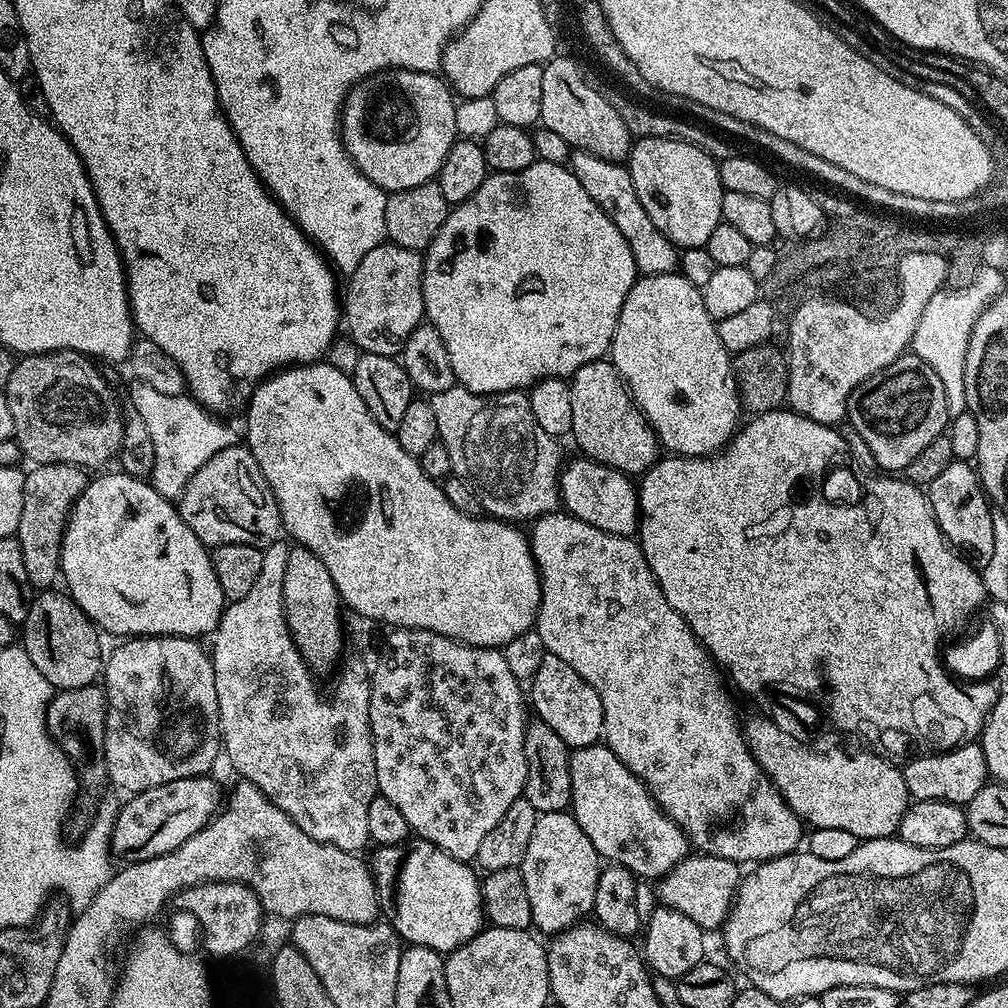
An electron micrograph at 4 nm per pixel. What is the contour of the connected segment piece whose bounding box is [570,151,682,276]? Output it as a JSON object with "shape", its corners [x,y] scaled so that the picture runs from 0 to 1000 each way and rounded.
{"shape":[[[568,150],[565,155],[565,166],[569,177],[577,181],[577,188],[593,200],[597,212],[613,224],[613,229],[617,231],[617,236],[621,236],[621,244],[625,244],[625,252],[629,254],[632,271],[640,274],[652,274],[662,270],[672,269],[676,261],[677,254],[672,243],[645,220],[645,212],[641,212],[641,207],[637,205],[637,200],[633,200],[633,188],[629,188],[629,177],[625,177],[622,166],[618,162],[593,157],[584,151]]]}

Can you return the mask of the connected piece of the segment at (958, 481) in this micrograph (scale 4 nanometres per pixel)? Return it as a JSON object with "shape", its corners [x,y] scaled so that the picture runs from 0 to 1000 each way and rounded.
{"shape":[[[945,458],[919,481],[921,501],[925,503],[927,514],[940,539],[969,564],[975,565],[982,558],[986,546],[985,501],[982,499],[976,483],[972,480],[972,470],[960,458]]]}

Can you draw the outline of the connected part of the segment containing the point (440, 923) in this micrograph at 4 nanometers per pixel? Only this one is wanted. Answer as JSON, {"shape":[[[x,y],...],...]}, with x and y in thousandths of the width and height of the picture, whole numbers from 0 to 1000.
{"shape":[[[416,831],[406,832],[400,837],[383,837],[372,844],[367,849],[367,860],[373,872],[375,901],[378,906],[385,905],[388,921],[398,934],[443,946],[466,935],[466,931],[470,931],[481,920],[480,896],[476,886],[478,873],[475,868],[472,870],[473,862],[467,856],[450,851],[435,839]]]}

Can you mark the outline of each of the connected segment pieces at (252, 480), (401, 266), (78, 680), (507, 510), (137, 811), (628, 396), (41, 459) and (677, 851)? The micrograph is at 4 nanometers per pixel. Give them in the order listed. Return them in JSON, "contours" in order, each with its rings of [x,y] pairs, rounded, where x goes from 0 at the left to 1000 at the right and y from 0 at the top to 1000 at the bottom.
{"contours":[[[[244,442],[225,444],[212,450],[212,454],[188,474],[177,494],[177,503],[185,522],[188,522],[204,542],[247,540],[261,546],[275,539],[280,532],[274,495]]],[[[388,240],[371,244],[355,260],[355,268],[344,275],[345,287],[339,290],[339,321],[345,324],[344,332],[358,349],[390,355],[400,350],[403,335],[422,316],[420,275],[420,253]]],[[[40,585],[35,588],[32,592],[32,600],[30,605],[26,609],[24,618],[22,620],[22,635],[24,631],[24,636],[22,636],[22,642],[24,648],[30,653],[30,657],[34,657],[34,661],[38,661],[38,666],[42,669],[42,673],[46,673],[46,677],[52,679],[53,684],[56,685],[73,685],[74,683],[80,683],[86,679],[94,679],[100,674],[101,671],[101,647],[99,651],[99,634],[101,634],[100,628],[97,626],[94,619],[87,610],[82,607],[79,602],[77,602],[71,595],[70,591],[67,590],[66,586],[59,585]]],[[[453,383],[432,390],[427,400],[435,415],[435,437],[446,450],[449,469],[471,486],[485,513],[527,518],[557,503],[555,439],[530,419],[519,388],[468,389]]],[[[209,769],[177,772],[144,786],[134,787],[118,799],[111,820],[111,848],[119,855],[134,855],[174,845],[185,831],[192,831],[220,801],[218,778]]],[[[602,356],[590,357],[589,359],[585,359],[581,363],[574,365],[574,367],[566,373],[565,380],[567,383],[565,400],[569,407],[569,419],[567,420],[565,433],[566,436],[571,436],[572,442],[579,447],[576,449],[578,449],[578,451],[584,456],[592,456],[593,459],[605,462],[609,466],[613,466],[620,470],[628,470],[627,468],[631,468],[630,470],[638,470],[642,468],[653,455],[653,434],[651,432],[651,428],[643,422],[642,415],[638,413],[634,405],[631,404],[631,398],[627,396],[627,391],[623,388],[619,378],[616,377],[614,369],[611,368],[611,364]]],[[[50,349],[47,353],[25,353],[17,356],[12,362],[12,370],[8,376],[8,381],[2,386],[2,391],[8,396],[10,403],[10,415],[14,415],[14,436],[18,442],[24,447],[25,453],[33,461],[37,460],[72,460],[74,464],[90,466],[90,464],[102,465],[107,455],[111,451],[120,447],[123,438],[123,419],[121,416],[121,405],[115,402],[115,393],[103,382],[103,377],[99,374],[99,369],[94,365],[96,362],[90,356],[84,355],[77,349]]],[[[592,736],[564,745],[563,759],[567,811],[600,854],[617,858],[632,871],[651,875],[684,848],[683,828],[653,801],[643,781],[603,743],[602,738]]]]}

